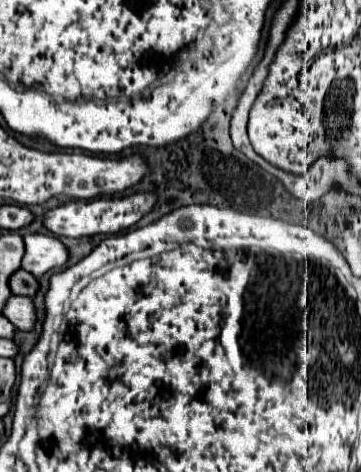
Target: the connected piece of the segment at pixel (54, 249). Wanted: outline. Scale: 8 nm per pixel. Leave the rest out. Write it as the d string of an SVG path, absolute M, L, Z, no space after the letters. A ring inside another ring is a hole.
M24 235L26 255L22 259L22 269L42 277L44 273L64 267L70 259L66 245L54 235Z

